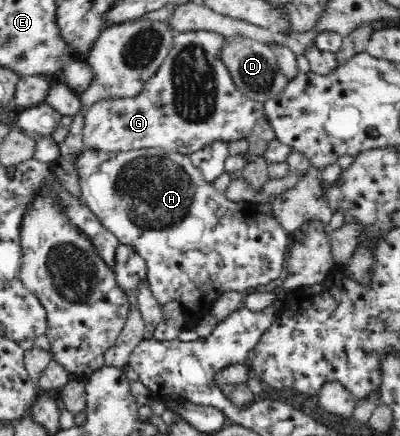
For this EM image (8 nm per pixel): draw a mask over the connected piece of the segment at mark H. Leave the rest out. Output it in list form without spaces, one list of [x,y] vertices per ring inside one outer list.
[[[142,148],[129,152],[101,152],[84,149],[79,154],[71,154],[75,166],[79,172],[79,182],[81,199],[91,209],[91,212],[99,219],[99,222],[105,226],[109,232],[113,233],[120,244],[127,245],[139,253],[145,261],[145,271],[147,271],[147,283],[149,290],[153,294],[155,300],[161,305],[163,322],[155,326],[153,339],[159,341],[176,340],[179,336],[195,327],[195,324],[203,316],[209,314],[211,307],[214,306],[218,299],[225,292],[247,292],[270,287],[275,283],[279,283],[284,276],[286,255],[289,254],[289,247],[292,245],[291,235],[283,229],[278,219],[271,218],[267,214],[260,212],[255,203],[239,201],[233,202],[229,200],[223,192],[219,192],[211,183],[205,180],[203,173],[191,162],[189,155],[184,155],[175,151],[167,151],[163,148]]]

